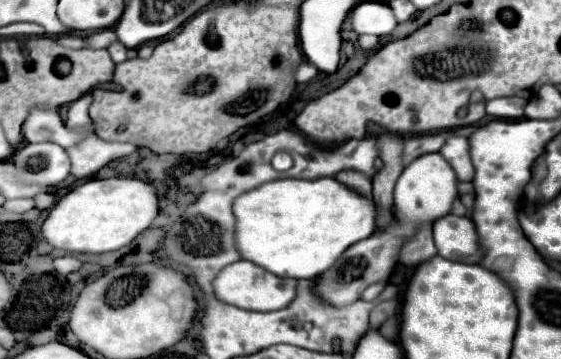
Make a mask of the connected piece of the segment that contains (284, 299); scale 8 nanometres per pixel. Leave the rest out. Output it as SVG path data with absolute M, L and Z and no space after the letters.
M239 260L219 270L219 274L213 280L213 292L215 298L221 300L223 304L231 304L253 312L269 312L269 310L279 310L293 300L295 284L297 280L283 280L279 276L271 276L271 272L263 272L263 268L255 268L255 264L247 260Z

